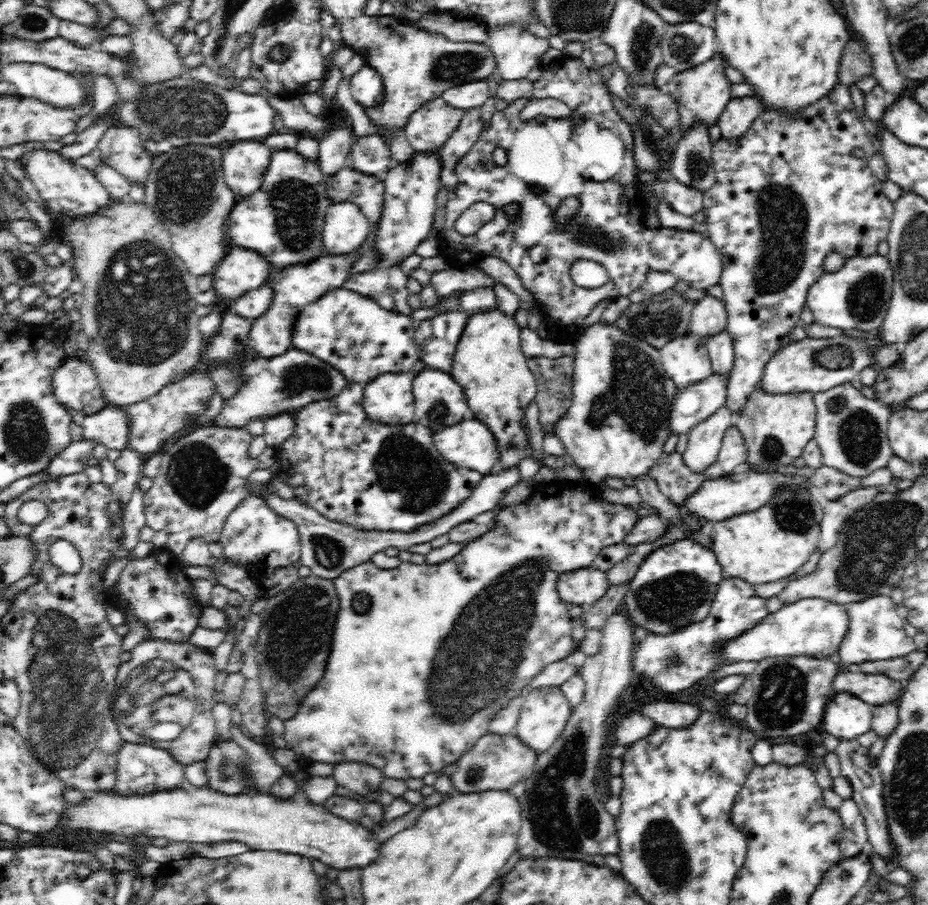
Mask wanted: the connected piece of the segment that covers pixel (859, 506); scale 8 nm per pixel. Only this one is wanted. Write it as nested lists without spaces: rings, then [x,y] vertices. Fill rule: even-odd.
[[[868,486],[852,490],[848,495],[841,496],[839,500],[826,502],[818,548],[821,554],[826,552],[826,548],[832,548],[836,544],[839,531],[853,514],[863,510],[878,494],[880,493],[874,486]]]

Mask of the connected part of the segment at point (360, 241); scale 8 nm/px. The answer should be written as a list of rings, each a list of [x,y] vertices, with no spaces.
[[[346,201],[332,202],[324,216],[322,254],[347,257],[367,242],[372,223],[359,206]]]

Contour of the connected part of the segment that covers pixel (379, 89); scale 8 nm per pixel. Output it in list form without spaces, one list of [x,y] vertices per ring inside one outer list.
[[[364,64],[350,80],[352,97],[362,106],[380,104],[384,95],[383,81],[377,70]]]

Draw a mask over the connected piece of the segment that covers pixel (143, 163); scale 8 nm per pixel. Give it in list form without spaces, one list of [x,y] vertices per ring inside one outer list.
[[[114,126],[105,132],[97,144],[103,164],[114,167],[131,183],[145,182],[153,155],[143,146],[144,138],[130,126]]]

